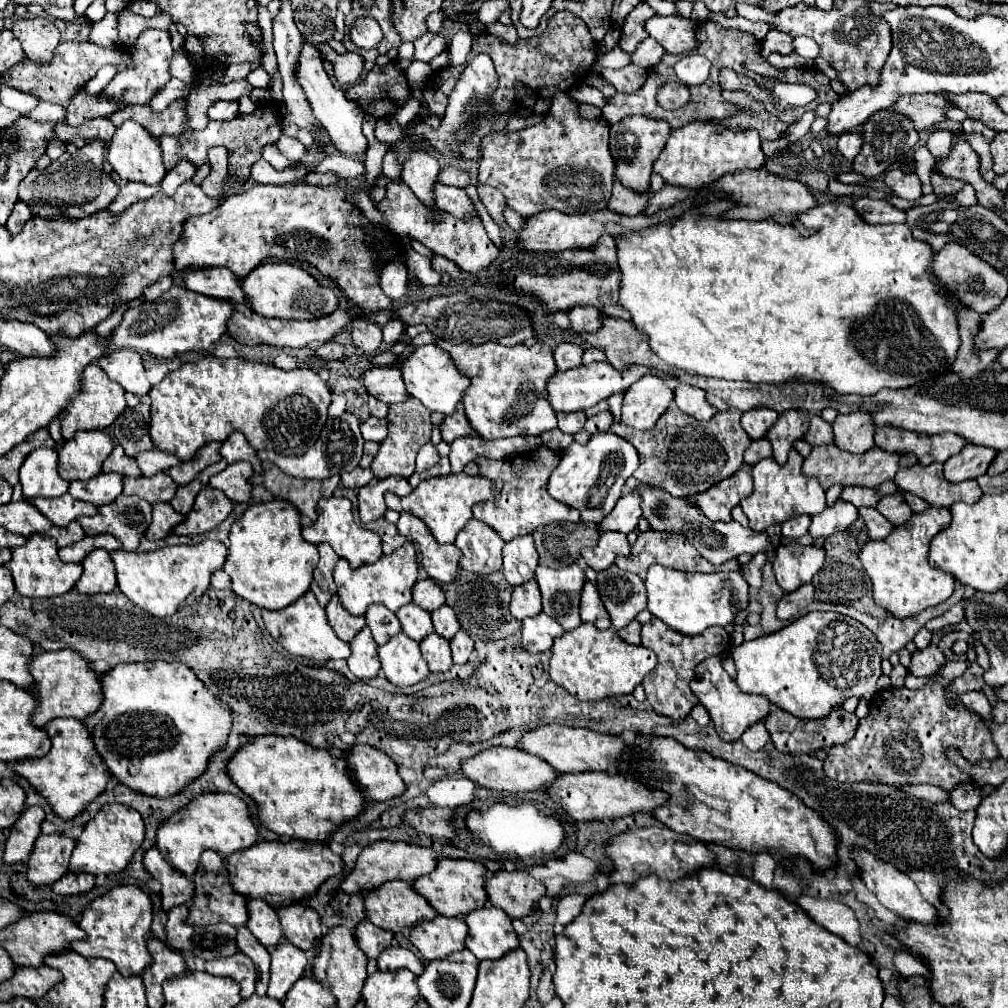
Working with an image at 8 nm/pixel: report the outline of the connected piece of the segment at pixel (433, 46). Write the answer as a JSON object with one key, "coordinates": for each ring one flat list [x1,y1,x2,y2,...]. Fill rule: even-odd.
{"coordinates":[[427,32,425,36,421,36,421,38,415,42,415,60,429,62,429,60,435,58,437,54,441,54,445,48,447,48,447,38,445,38,441,32,439,32,439,34]]}

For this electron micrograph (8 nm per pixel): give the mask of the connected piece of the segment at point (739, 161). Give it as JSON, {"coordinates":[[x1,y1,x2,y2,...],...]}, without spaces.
{"coordinates":[[691,122,671,132,653,172,667,184,681,188,701,188,733,170,755,170,765,164,761,138,755,130,731,132,711,122]]}

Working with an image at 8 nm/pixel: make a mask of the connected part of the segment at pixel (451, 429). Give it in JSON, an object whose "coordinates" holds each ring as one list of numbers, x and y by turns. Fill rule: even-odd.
{"coordinates":[[459,402,459,406,457,406,457,412,455,414,451,414,451,416,447,416,445,420,443,420,443,424,441,424,441,434,443,434,443,440,447,442,447,444,451,444,455,438,459,438,459,436,479,436,473,428,471,428,471,424,467,422,467,416,465,416,465,410,463,410,463,404]]}

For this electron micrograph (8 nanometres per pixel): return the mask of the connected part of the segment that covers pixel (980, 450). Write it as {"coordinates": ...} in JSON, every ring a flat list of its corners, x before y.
{"coordinates":[[967,444,959,454,955,454,955,458,949,458,943,464,943,476,949,482,963,482,963,480,977,478,987,472,995,454,997,452,993,448]]}

